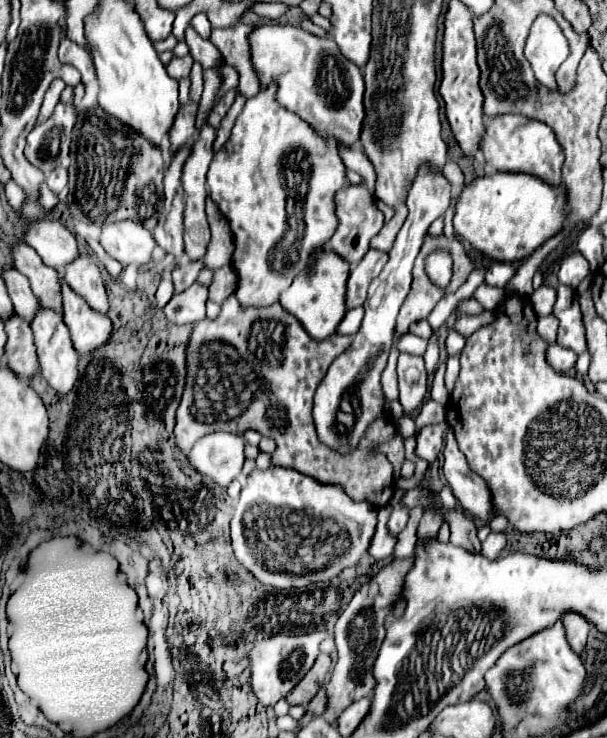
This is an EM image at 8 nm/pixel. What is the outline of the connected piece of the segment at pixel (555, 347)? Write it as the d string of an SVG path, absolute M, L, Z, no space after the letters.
M551 344L549 346L549 350L547 350L547 362L551 362L553 370L557 370L557 372L563 372L563 374L569 374L569 376L577 374L577 370L575 370L577 354L573 350L561 348L559 344Z

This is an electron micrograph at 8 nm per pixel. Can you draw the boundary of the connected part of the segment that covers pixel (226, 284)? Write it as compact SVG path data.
M235 270L213 272L213 282L209 286L209 300L221 304L223 298L231 296L233 290L235 290Z

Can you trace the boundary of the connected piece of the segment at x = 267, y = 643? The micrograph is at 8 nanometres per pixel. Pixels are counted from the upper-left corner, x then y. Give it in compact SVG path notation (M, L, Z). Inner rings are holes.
M309 632L301 636L277 634L271 638L263 638L253 644L249 652L249 668L251 668L251 690L263 706L275 706L281 698L289 694L289 690L303 678L303 674L313 666L319 654L319 642L327 636L327 632Z

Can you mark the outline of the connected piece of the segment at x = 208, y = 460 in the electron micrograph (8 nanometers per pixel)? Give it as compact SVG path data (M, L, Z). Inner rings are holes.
M207 434L199 438L187 454L189 464L215 484L229 484L243 468L243 438L235 434Z

